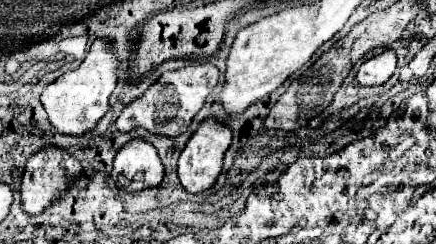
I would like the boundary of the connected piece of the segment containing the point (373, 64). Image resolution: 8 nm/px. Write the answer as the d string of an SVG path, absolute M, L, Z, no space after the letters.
M386 49L384 53L364 61L358 69L358 83L360 85L382 85L388 81L396 71L396 53L394 49Z

